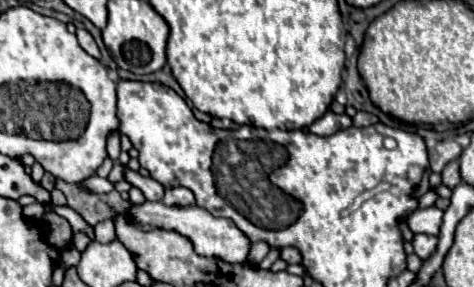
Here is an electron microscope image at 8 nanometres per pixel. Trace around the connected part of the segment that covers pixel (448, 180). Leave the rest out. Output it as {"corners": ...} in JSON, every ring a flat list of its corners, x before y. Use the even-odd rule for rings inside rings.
{"corners":[[458,160,450,162,450,164,442,170,442,184,448,186,450,190,458,184]]}

